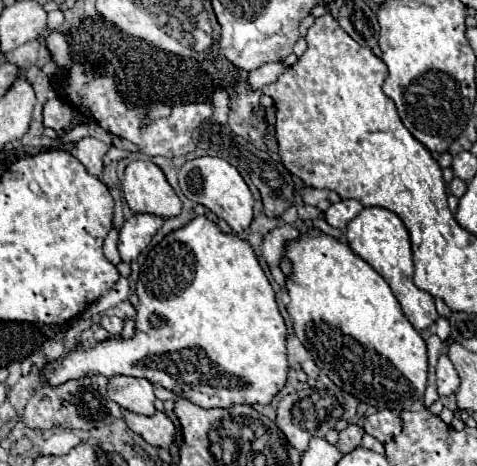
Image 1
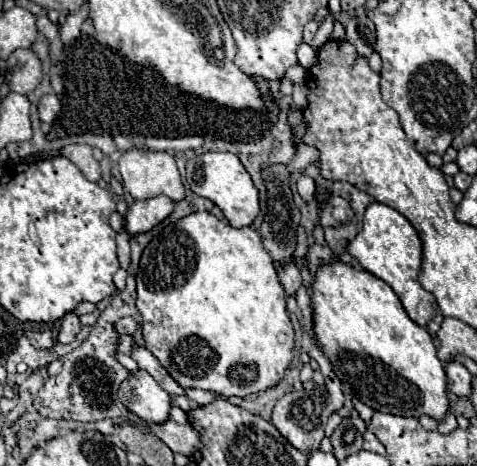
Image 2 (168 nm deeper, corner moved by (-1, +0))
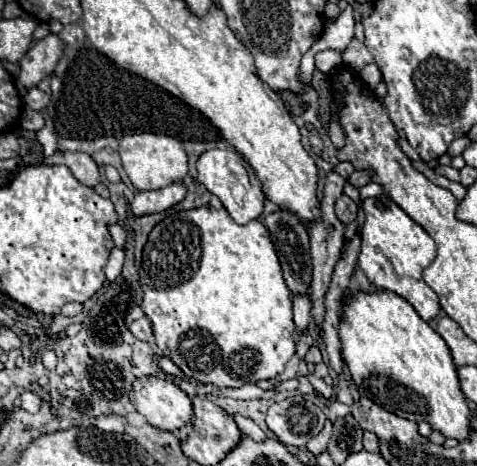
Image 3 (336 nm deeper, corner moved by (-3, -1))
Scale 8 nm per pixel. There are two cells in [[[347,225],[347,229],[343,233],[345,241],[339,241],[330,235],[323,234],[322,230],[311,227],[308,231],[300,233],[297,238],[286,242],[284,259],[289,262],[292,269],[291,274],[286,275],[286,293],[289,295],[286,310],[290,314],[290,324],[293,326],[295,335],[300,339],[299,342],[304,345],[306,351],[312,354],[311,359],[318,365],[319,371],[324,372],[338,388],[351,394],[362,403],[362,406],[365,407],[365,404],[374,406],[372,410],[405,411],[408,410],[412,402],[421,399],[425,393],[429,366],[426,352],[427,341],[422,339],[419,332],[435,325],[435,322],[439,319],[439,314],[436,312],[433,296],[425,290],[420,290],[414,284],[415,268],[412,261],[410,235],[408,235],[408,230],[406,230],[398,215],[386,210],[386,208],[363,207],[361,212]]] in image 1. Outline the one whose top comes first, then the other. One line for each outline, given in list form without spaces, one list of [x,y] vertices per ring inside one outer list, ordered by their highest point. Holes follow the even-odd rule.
[[[363,207],[347,225],[343,233],[345,242],[354,254],[360,256],[386,280],[412,327],[420,332],[435,325],[439,314],[436,312],[434,298],[429,292],[420,290],[414,284],[415,268],[412,261],[410,235],[400,217],[386,208]]]
[[[309,228],[308,231],[304,233],[300,233],[297,238],[293,240],[288,240],[285,244],[285,253],[284,253],[285,261],[289,262],[291,265],[292,272],[290,275],[286,275],[286,293],[288,296],[288,301],[286,305],[286,310],[288,314],[290,314],[290,324],[293,326],[295,335],[300,339],[304,345],[306,351],[312,354],[311,359],[318,365],[318,369],[321,372],[324,372],[332,382],[347,392],[351,394],[354,398],[356,398],[362,406],[365,407],[365,404],[370,404],[370,406],[374,406],[372,410],[380,411],[382,409],[391,409],[396,411],[405,411],[411,406],[412,402],[416,402],[416,400],[421,399],[425,393],[426,382],[428,380],[428,355],[427,355],[427,341],[422,339],[419,331],[416,331],[406,318],[404,311],[394,297],[392,293],[392,289],[388,286],[386,280],[375,272],[372,267],[368,265],[367,262],[364,262],[360,256],[354,254],[352,249],[349,248],[348,243],[345,241],[339,241],[336,238],[332,238],[332,236],[327,236],[327,234],[323,234],[322,230],[318,230],[318,228]]]

